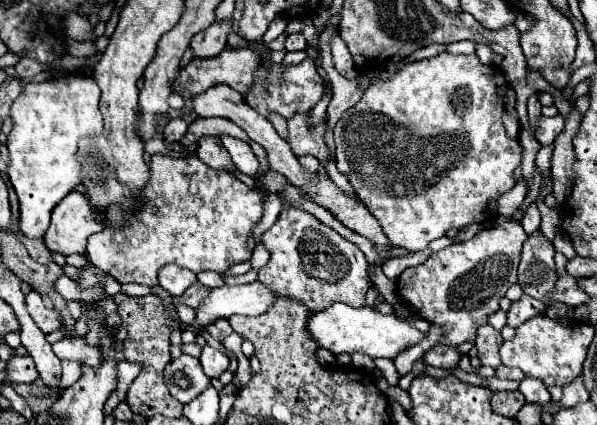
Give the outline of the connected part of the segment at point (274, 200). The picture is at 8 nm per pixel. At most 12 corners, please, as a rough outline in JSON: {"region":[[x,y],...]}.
{"region":[[268,194],[264,216],[254,230],[254,240],[274,224],[282,210],[282,202],[276,194]]}

